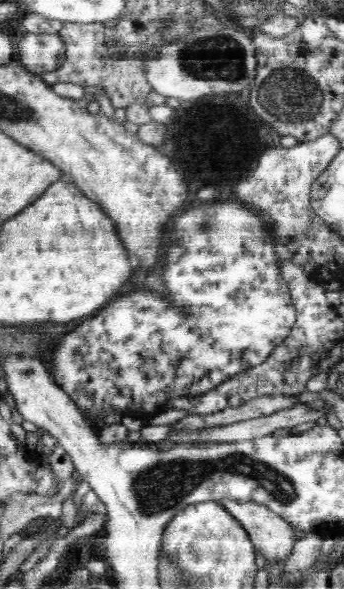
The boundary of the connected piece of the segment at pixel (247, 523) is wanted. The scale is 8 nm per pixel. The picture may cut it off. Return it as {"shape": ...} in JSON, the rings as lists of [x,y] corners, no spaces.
{"shape":[[[222,498],[217,503],[243,526],[256,553],[264,555],[268,562],[279,564],[282,559],[287,561],[297,538],[300,538],[299,531],[289,526],[277,513],[256,502]]]}

